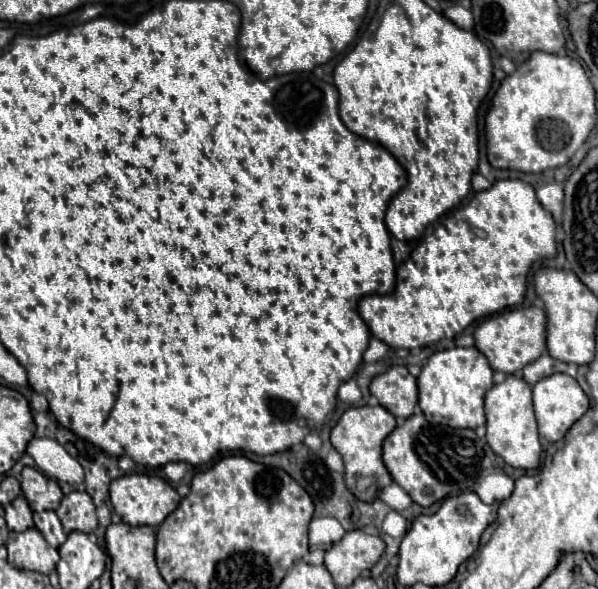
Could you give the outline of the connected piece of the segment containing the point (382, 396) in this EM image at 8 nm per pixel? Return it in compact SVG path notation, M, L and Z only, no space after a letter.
M395 365L373 377L369 391L377 397L379 405L383 405L399 421L407 419L417 405L417 379L403 365Z

